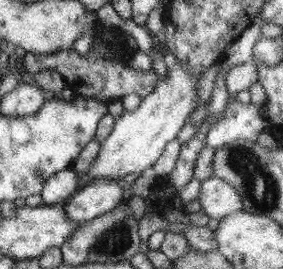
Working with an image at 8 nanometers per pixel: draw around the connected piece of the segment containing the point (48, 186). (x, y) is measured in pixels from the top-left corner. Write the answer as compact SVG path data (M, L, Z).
M67 169L55 173L46 179L42 186L42 199L44 205L53 206L64 204L71 198L77 190L85 185L82 182L84 174L75 170Z

